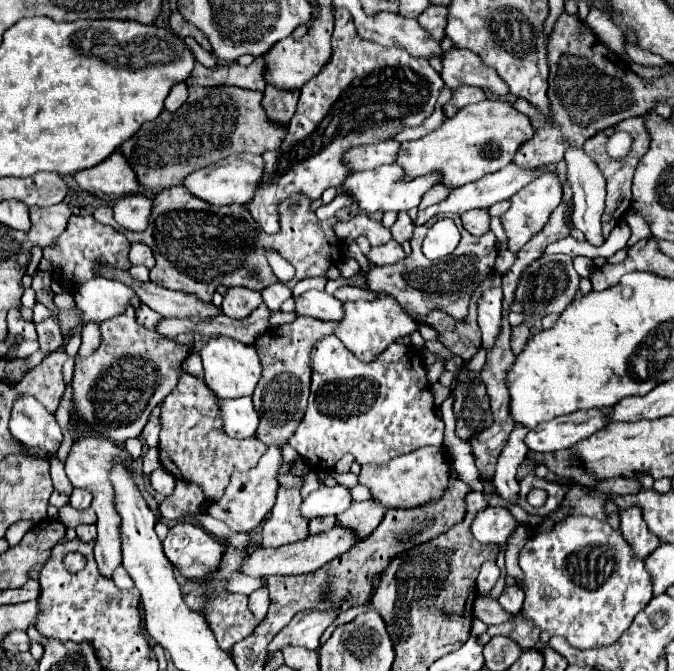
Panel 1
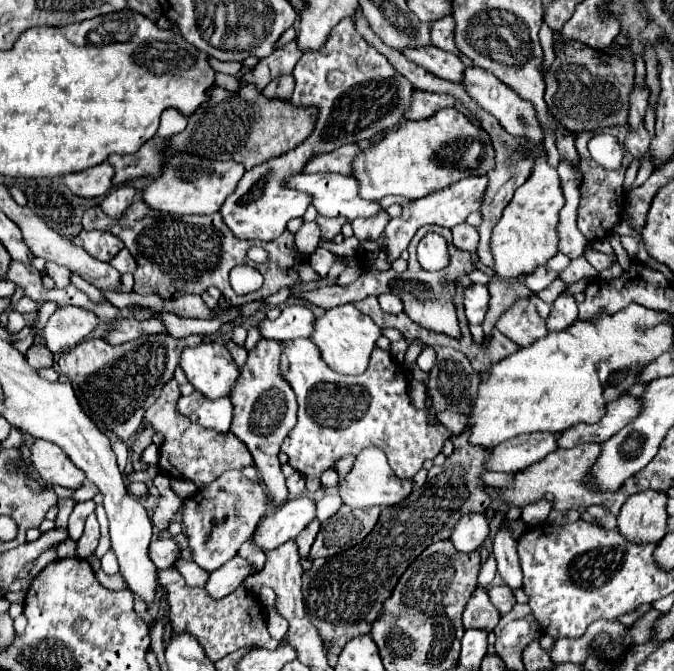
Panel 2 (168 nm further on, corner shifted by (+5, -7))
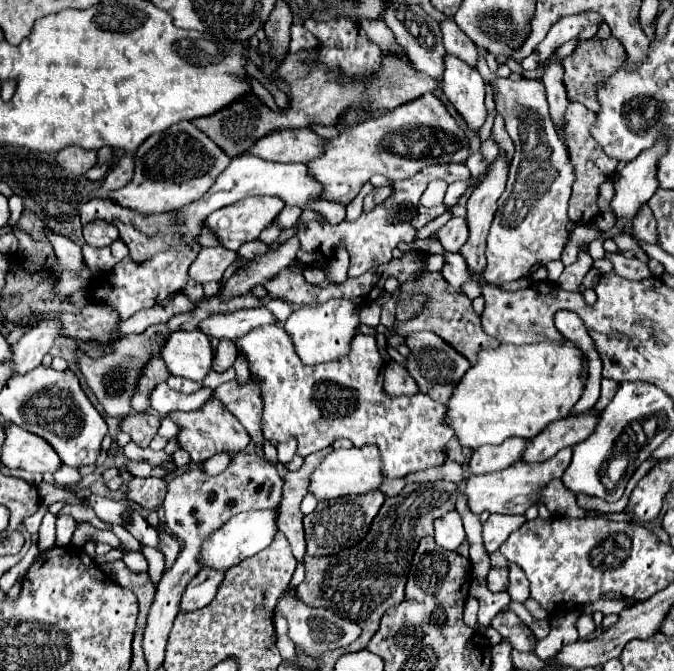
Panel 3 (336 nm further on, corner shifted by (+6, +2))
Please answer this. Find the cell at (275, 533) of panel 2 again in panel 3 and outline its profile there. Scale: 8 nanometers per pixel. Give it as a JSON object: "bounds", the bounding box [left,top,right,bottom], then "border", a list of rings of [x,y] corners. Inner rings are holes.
{"bounds":[197,508,277,572],"border":[[[275,508],[241,512],[241,514],[233,516],[229,522],[225,522],[225,526],[217,528],[217,530],[201,544],[197,562],[201,564],[201,568],[213,568],[213,570],[227,572],[229,568],[233,568],[233,566],[241,564],[243,560],[255,556],[257,552],[265,550],[265,548],[273,542],[273,534],[275,534],[275,532],[277,532]]]}

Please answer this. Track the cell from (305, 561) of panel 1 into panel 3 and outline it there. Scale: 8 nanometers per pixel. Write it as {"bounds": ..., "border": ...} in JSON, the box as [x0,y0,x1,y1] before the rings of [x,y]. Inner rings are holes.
{"bounds":[179,570,223,612],"border":[[[199,570],[197,576],[187,584],[181,602],[179,602],[179,610],[181,612],[195,612],[203,606],[207,606],[213,596],[217,586],[221,584],[223,574],[217,574],[217,570]]]}

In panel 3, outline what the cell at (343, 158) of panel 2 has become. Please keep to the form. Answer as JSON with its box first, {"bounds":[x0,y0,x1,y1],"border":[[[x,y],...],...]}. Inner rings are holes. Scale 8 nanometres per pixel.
{"bounds":[245,128,321,162],"border":[[[309,128],[275,130],[259,138],[245,154],[259,156],[271,162],[309,162],[321,154],[321,136]]]}

